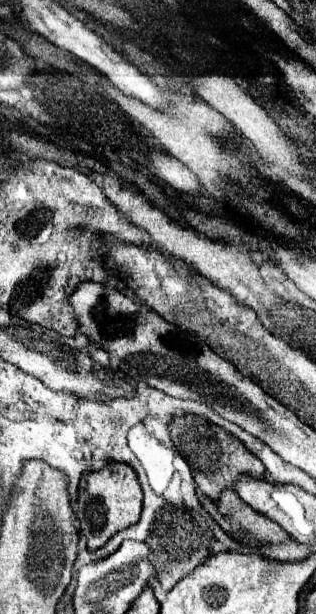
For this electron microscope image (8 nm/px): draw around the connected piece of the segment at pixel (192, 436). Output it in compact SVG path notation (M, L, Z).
M197 416L177 418L171 426L171 440L175 444L175 450L185 456L199 490L213 502L219 500L221 492L235 490L241 476L261 478L265 474L265 466L261 464L261 460L257 460L257 456L253 456L237 438L211 422L199 420Z

